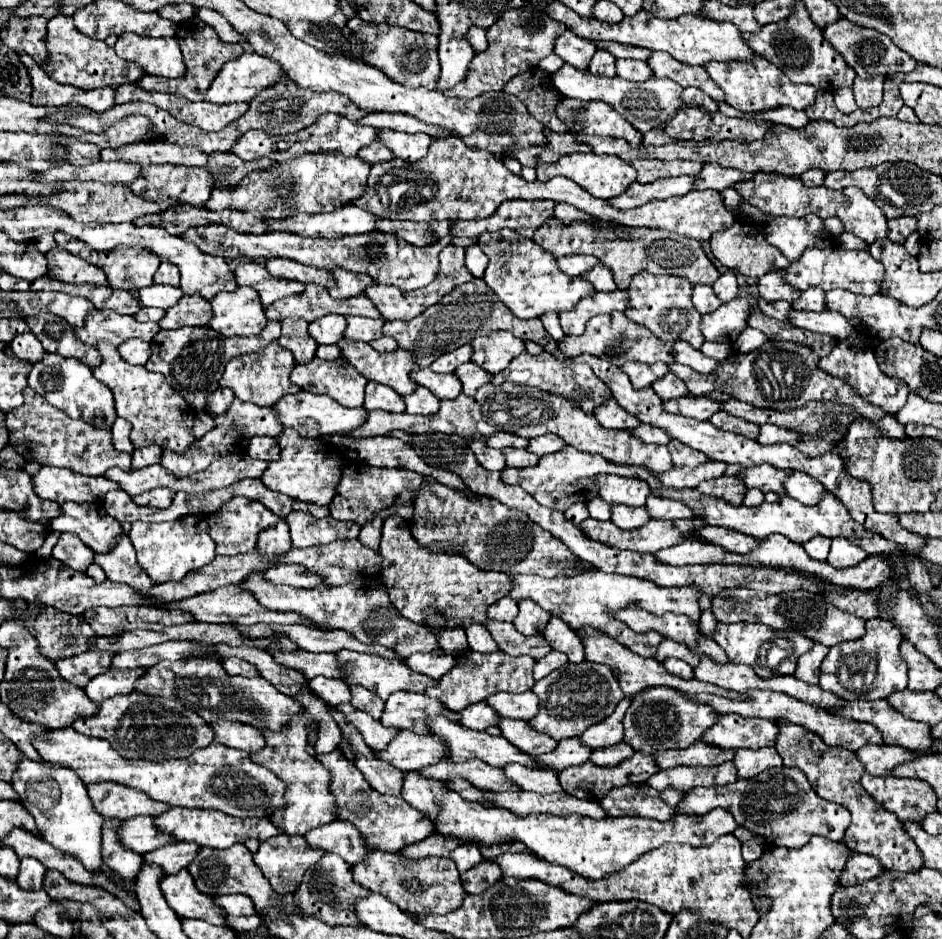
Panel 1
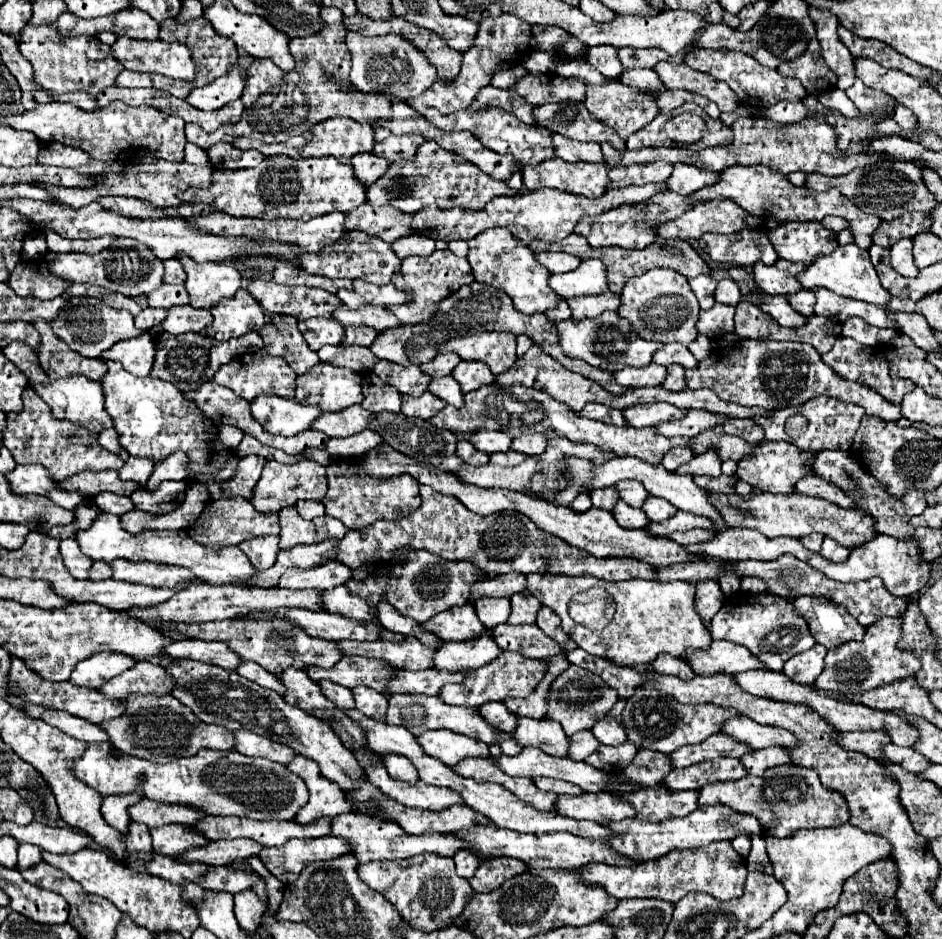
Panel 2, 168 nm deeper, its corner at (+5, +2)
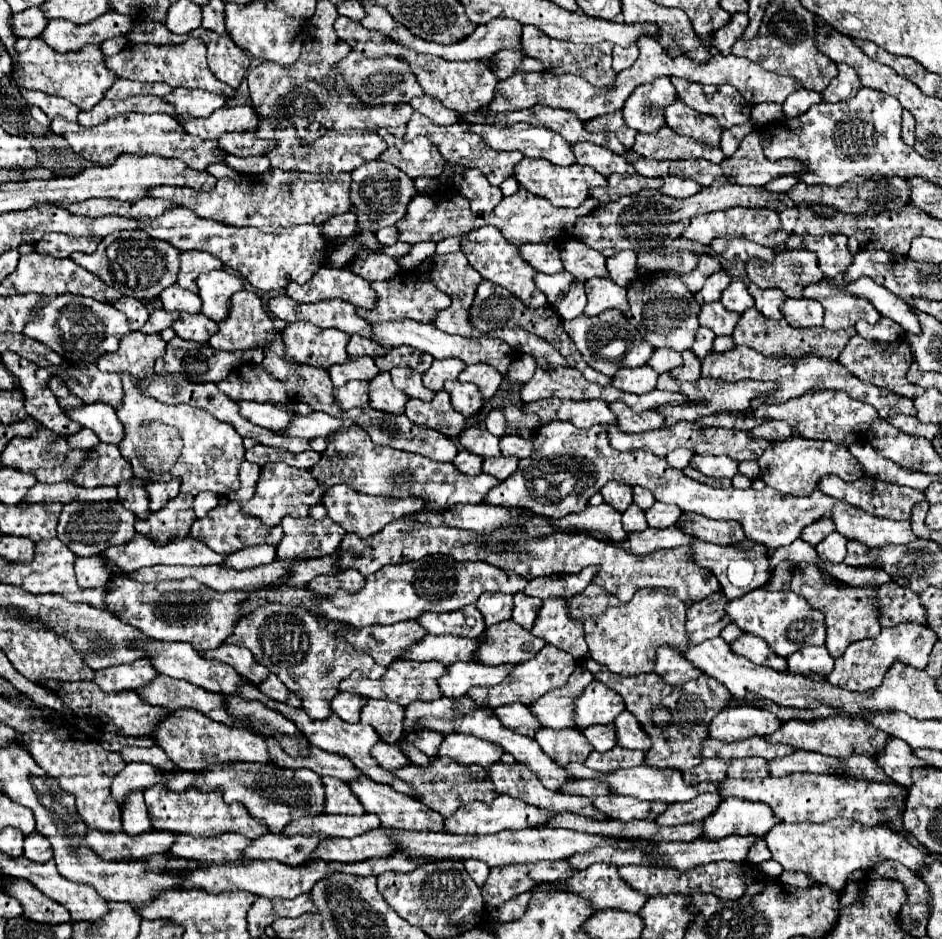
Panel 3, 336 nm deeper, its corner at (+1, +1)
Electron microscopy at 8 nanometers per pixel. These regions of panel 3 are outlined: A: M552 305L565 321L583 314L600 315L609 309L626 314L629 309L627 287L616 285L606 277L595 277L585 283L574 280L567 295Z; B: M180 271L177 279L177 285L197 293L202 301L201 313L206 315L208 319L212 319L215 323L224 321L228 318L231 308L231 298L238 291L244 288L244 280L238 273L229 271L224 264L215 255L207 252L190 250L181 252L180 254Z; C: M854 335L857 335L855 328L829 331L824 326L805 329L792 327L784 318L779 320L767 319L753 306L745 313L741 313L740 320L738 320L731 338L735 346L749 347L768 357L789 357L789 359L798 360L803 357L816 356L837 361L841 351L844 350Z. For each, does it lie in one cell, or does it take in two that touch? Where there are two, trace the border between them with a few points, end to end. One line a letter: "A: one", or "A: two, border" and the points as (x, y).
A: two, border (585, 283), (584, 294), (586, 296), (586, 303), (583, 310), (584, 313)
B: two, border (224, 268), (202, 273), (196, 279), (197, 292)
C: one

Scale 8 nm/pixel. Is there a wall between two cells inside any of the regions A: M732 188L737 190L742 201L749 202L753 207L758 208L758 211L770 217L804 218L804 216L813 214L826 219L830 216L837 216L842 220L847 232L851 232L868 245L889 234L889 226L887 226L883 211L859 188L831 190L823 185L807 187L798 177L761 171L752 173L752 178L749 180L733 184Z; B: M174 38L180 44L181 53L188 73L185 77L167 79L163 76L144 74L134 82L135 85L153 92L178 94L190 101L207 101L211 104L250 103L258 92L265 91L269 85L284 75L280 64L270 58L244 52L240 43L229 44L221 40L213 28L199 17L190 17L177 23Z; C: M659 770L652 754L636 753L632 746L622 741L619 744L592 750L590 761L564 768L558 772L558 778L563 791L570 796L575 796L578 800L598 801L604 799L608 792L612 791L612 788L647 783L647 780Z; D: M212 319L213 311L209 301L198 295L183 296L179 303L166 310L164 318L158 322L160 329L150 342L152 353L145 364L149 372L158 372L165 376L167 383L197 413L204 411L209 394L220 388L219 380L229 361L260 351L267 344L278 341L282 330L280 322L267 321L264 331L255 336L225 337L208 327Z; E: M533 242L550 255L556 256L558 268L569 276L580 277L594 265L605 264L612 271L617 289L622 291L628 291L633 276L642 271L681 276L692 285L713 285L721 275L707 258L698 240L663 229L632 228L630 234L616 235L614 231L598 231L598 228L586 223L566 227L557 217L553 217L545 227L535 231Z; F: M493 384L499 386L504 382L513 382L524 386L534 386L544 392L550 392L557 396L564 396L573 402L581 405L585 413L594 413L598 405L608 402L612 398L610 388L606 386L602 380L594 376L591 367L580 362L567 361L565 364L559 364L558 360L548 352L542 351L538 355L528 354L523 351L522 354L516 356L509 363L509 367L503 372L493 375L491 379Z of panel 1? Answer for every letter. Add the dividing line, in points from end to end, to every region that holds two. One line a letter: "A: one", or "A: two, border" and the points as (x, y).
A: one
B: two, border (244, 53), (226, 62), (220, 68), (204, 93), (204, 100)
C: two, border (635, 752), (627, 759), (609, 767), (598, 766), (589, 761)
D: two, border (207, 327), (184, 326), (176, 329), (160, 329)
E: two, border (556, 257), (571, 254), (590, 254), (600, 262)
F: one

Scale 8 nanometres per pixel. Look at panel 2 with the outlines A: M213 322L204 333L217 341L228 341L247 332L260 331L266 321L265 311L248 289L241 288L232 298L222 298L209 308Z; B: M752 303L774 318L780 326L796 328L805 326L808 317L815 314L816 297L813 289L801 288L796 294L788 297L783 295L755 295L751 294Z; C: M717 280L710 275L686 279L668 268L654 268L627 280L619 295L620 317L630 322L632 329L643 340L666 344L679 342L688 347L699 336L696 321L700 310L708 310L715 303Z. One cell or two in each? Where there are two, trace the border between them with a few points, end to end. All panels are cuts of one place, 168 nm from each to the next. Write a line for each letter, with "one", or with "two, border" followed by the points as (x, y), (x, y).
A: one
B: two, border (787, 297), (788, 303), (797, 312), (808, 316)
C: two, border (688, 279), (687, 283), (697, 299), (700, 309)

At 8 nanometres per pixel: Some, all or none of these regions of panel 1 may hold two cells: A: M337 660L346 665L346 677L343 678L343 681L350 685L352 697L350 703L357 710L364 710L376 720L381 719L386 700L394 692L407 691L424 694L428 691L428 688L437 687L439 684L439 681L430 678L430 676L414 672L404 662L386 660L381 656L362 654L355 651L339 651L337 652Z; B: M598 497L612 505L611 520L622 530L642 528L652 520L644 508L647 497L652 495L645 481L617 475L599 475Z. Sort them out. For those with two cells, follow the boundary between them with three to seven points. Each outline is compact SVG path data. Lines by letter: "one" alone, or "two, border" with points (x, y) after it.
A: two, border (350, 685), (360, 684), (385, 701)
B: two, border (612, 505), (614, 503), (625, 503), (627, 505), (643, 507)

